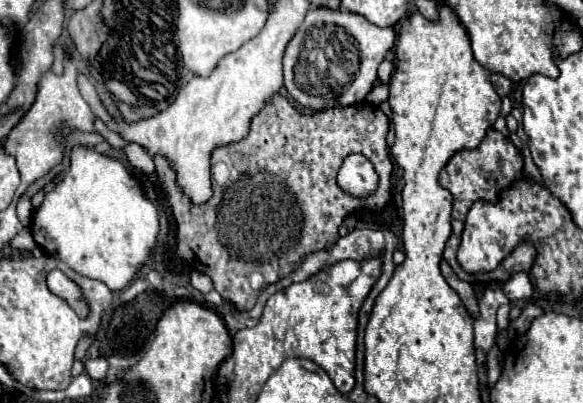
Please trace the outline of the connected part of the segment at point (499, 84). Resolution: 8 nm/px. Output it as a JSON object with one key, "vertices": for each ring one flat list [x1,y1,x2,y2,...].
{"vertices":[[492,74,492,84,500,96,508,96,512,92,512,86,514,86,514,82,508,80,504,74]]}

